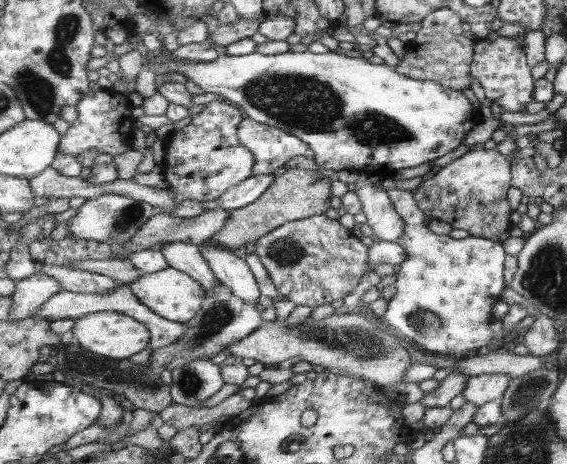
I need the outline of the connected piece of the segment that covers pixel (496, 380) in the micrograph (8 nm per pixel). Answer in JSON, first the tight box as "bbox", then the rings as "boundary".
{"bbox":[462,374,513,407],"boundary":[[[508,374],[472,376],[468,380],[462,395],[466,402],[472,402],[480,407],[488,402],[501,400],[513,378],[513,375]]]}

